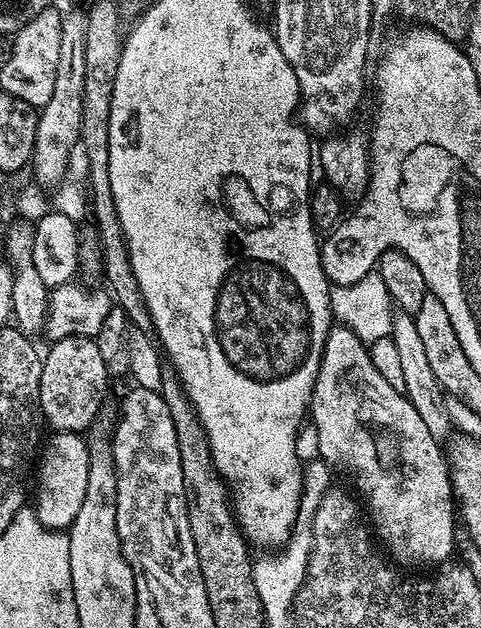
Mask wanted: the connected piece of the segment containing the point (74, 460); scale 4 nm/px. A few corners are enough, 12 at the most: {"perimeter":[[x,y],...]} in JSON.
{"perimeter":[[55,432],[37,460],[35,516],[70,529],[89,483],[91,448]]}

